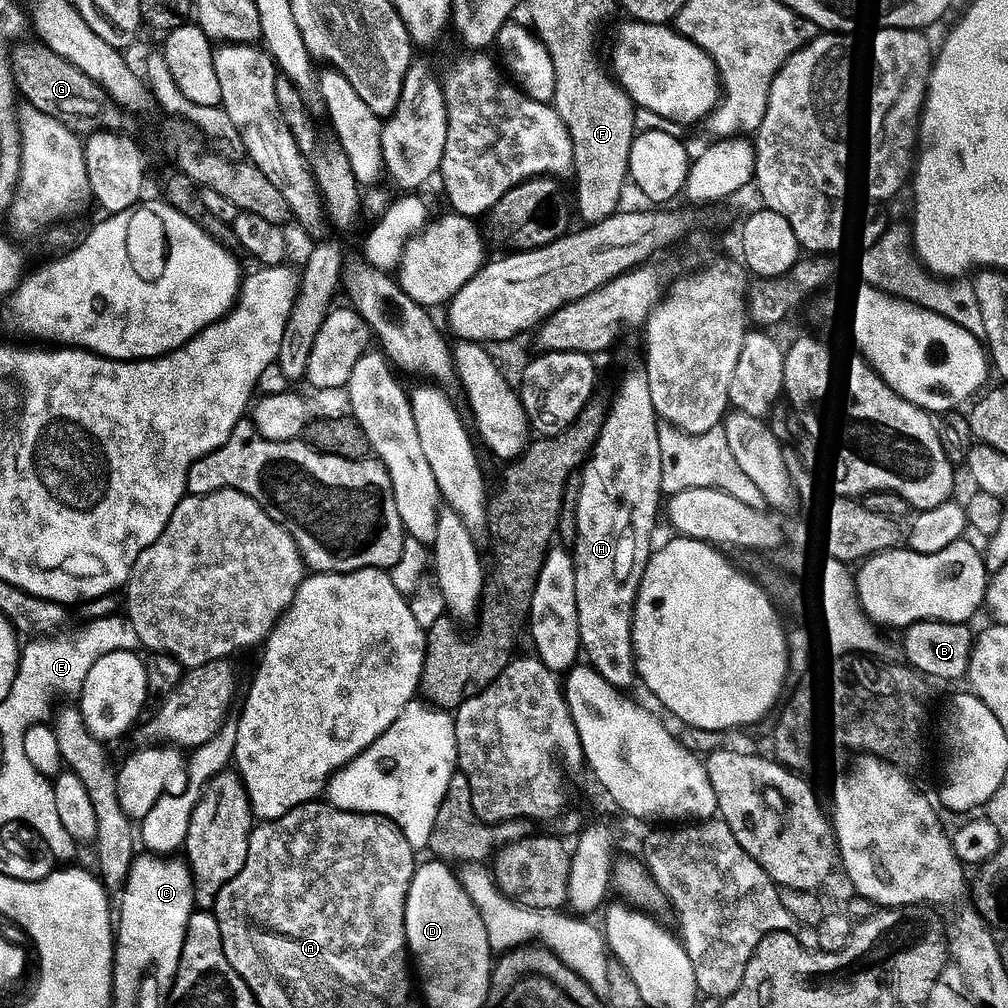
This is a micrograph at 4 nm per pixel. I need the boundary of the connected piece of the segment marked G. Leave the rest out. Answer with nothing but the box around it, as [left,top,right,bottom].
[12,42,126,134]

